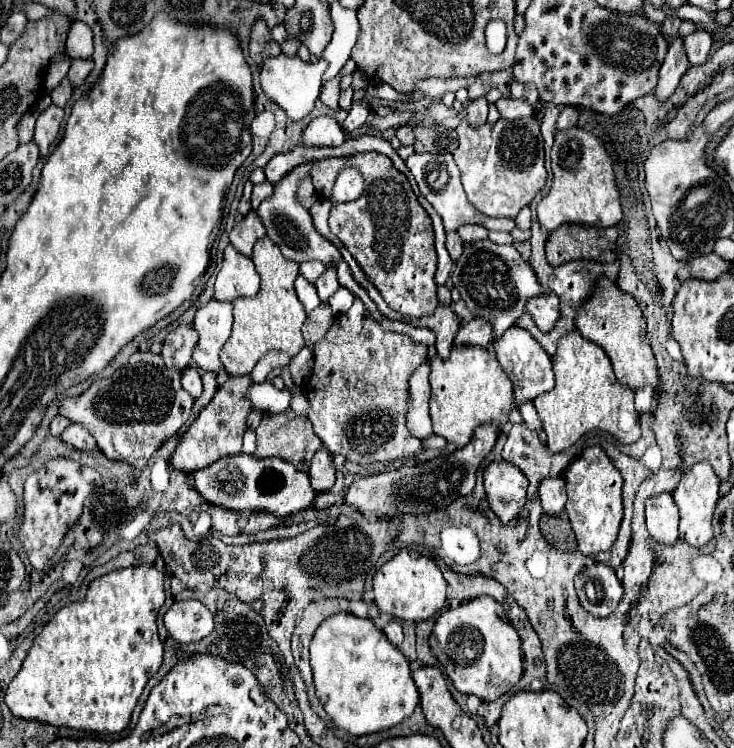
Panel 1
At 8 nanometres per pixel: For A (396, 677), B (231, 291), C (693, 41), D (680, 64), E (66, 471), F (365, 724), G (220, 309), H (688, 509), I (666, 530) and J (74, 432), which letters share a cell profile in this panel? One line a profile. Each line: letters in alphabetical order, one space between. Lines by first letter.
A F
B
C
D
E
G
H
I
J

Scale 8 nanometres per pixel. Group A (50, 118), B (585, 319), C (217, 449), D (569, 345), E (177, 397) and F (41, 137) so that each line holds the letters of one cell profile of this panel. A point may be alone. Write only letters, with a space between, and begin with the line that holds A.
A F
B
C
D
E

